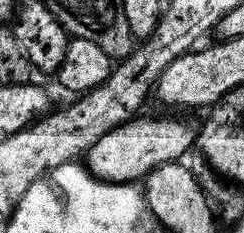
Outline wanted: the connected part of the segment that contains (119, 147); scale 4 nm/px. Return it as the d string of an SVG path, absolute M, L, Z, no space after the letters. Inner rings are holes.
M142 117L126 119L115 129L103 133L103 137L99 137L99 141L95 141L95 145L91 145L91 149L83 156L83 163L90 175L105 183L136 184L138 181L144 180L150 171L164 163L176 163L184 160L186 158L184 155L188 156L194 150L197 133L198 128L192 127L185 119L142 119Z

